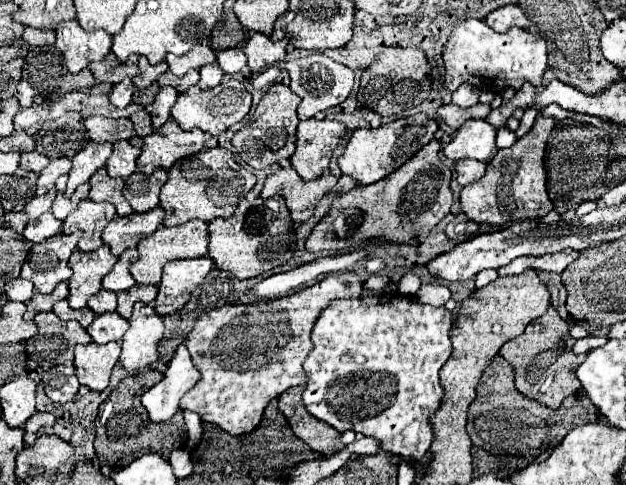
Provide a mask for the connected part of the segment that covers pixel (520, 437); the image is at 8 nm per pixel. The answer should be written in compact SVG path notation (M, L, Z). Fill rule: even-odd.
M496 354L492 362L486 366L476 386L476 398L468 410L466 430L472 438L472 444L488 450L490 454L516 454L516 456L538 458L550 452L554 446L558 446L558 442L562 442L562 438L574 426L582 422L598 422L598 420L600 414L586 396L580 394L568 396L560 408L550 410L548 406L542 406L542 402L536 402L520 394L514 386L512 366L500 354ZM494 404L502 404L502 406L494 408Z

